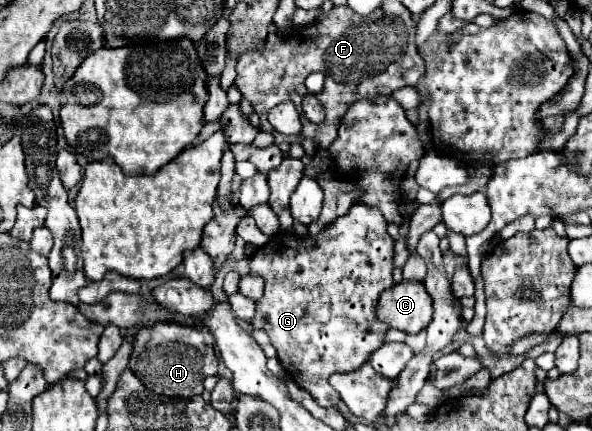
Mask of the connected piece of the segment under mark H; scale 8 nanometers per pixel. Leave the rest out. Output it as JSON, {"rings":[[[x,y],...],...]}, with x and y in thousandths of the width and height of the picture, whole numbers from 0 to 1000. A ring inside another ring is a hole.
{"rings":[[[272,747],[262,756],[242,756],[231,766],[225,789],[225,817],[218,831],[218,854],[238,886],[285,923],[323,923],[343,910],[343,882],[367,868],[367,826],[360,807],[360,780],[346,761],[299,756],[292,747]]]}

